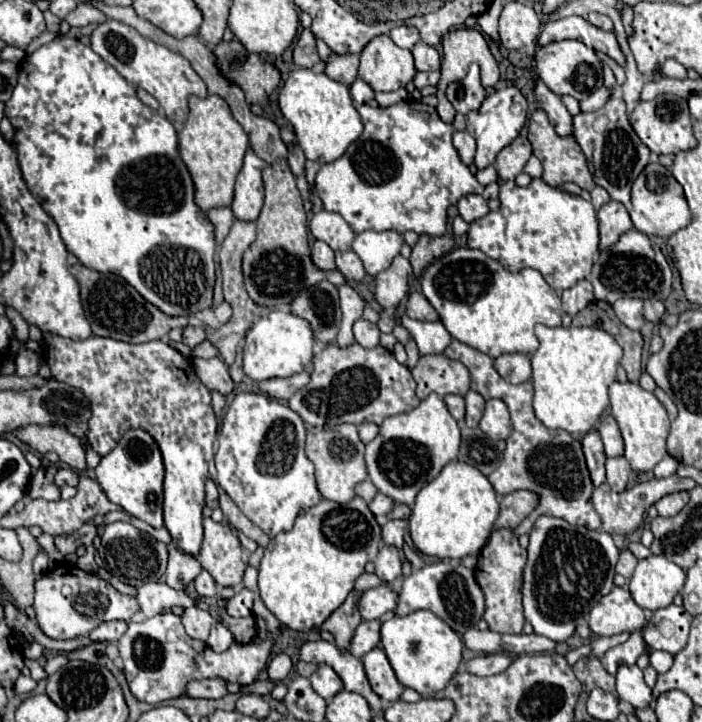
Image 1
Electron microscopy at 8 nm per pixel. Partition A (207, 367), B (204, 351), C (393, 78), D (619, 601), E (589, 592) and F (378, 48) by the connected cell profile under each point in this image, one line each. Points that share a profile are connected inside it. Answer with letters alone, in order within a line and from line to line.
A
B
C F
D
E

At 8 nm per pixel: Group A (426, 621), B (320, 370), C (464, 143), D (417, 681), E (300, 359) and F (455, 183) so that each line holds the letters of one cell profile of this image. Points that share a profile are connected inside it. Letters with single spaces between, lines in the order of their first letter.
A D
B
C
E
F

